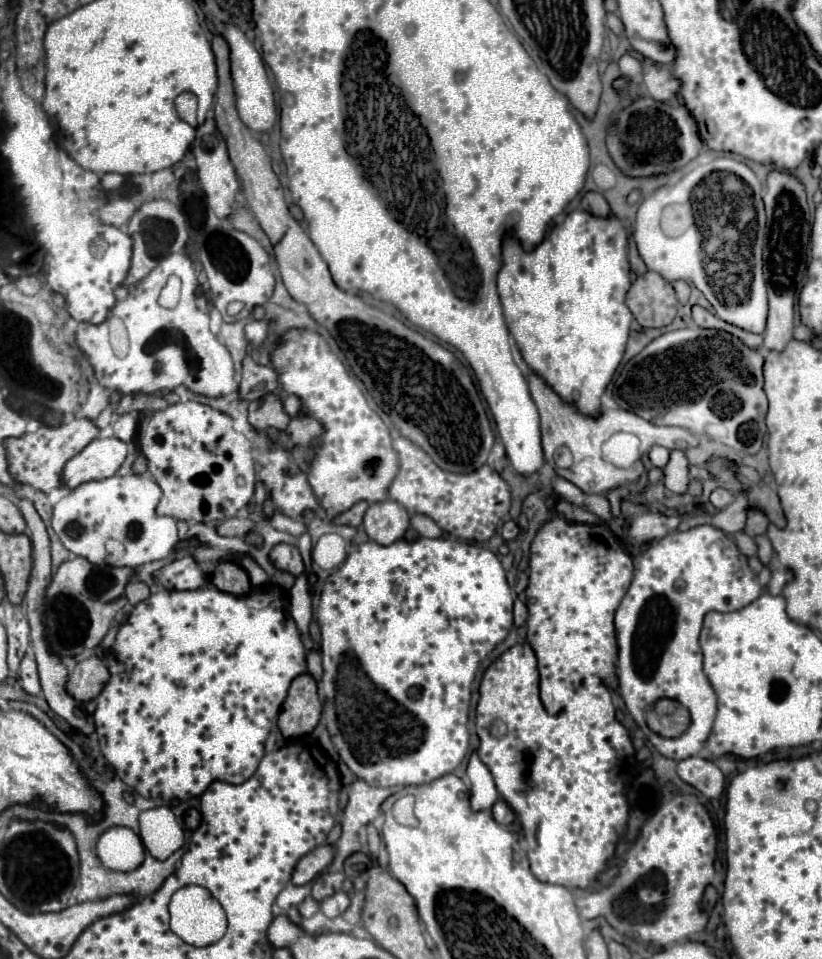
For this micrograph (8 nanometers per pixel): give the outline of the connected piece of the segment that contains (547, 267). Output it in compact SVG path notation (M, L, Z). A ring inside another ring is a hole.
M574 210L570 212L562 224L554 226L552 232L532 250L532 252L526 252L522 248L522 242L520 238L512 236L510 232L504 234L502 238L502 268L498 272L498 294L500 294L500 302L502 302L502 308L504 308L504 316L506 316L506 324L508 324L508 330L510 334L514 336L516 340L516 346L518 350L522 352L522 358L524 362L528 364L528 368L532 372L536 372L538 376L542 376L566 402L570 404L576 404L578 410L582 414L588 414L588 416L598 416L600 412L600 396L604 394L604 388L606 384L610 382L610 378L614 376L620 360L622 360L622 354L624 354L624 348L626 348L626 340L628 340L628 332L630 332L630 322L632 322L632 314L630 310L626 308L624 304L624 296L630 288L630 264L628 264L628 234L626 234L626 228L622 224L620 218L616 218L614 214L610 214L608 218L600 218L600 216L594 216L594 214L588 214L584 210Z

